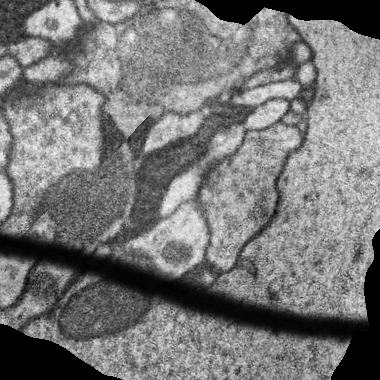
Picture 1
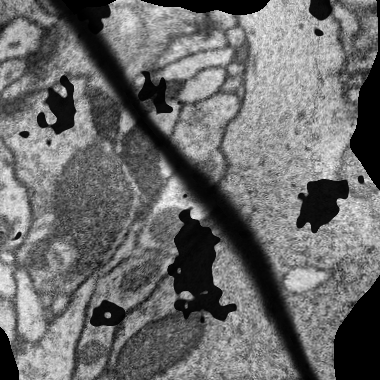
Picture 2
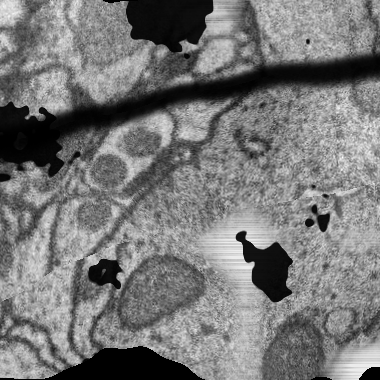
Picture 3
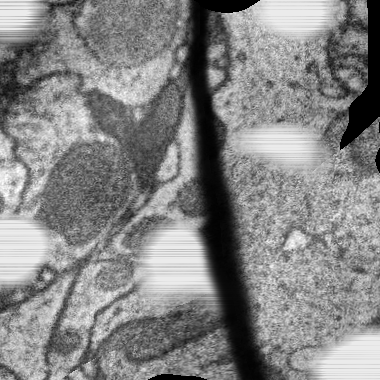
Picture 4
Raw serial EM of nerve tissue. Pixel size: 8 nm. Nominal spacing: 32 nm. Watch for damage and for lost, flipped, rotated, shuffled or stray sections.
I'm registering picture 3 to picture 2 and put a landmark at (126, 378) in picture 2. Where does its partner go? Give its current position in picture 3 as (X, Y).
(132, 316)

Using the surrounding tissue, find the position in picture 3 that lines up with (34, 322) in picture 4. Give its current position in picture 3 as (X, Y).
(22, 274)

